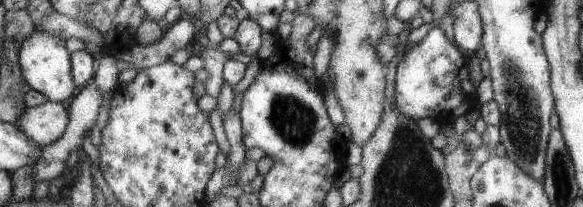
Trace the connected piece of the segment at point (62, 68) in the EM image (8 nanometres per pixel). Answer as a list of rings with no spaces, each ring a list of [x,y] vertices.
[[[35,29],[22,44],[19,62],[23,71],[23,79],[32,89],[37,89],[48,96],[52,102],[66,102],[76,95],[77,85],[73,76],[73,53],[68,51],[66,40],[50,32]]]

